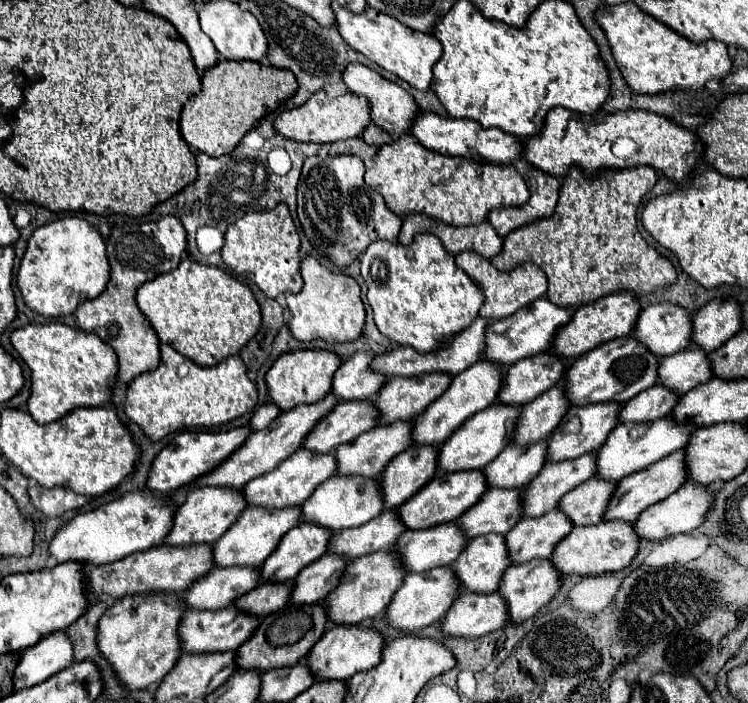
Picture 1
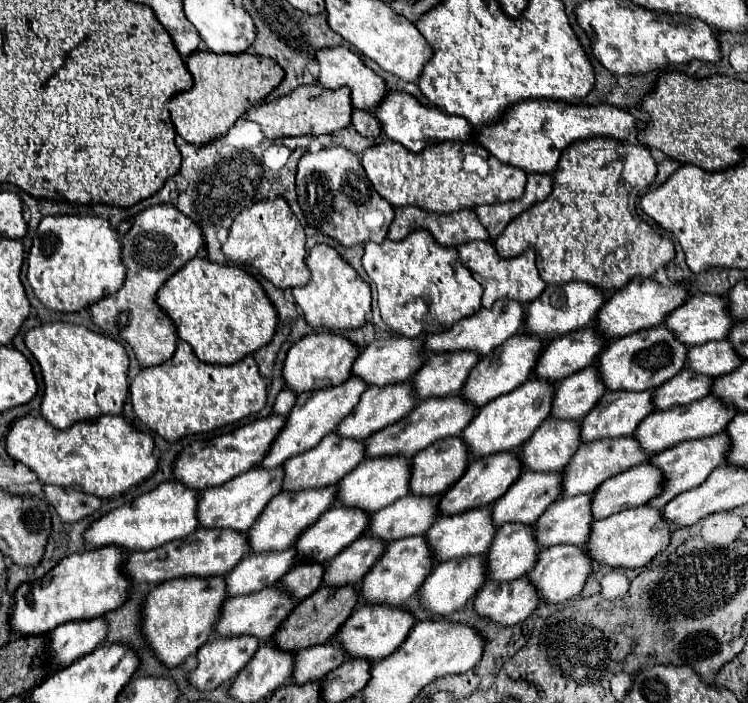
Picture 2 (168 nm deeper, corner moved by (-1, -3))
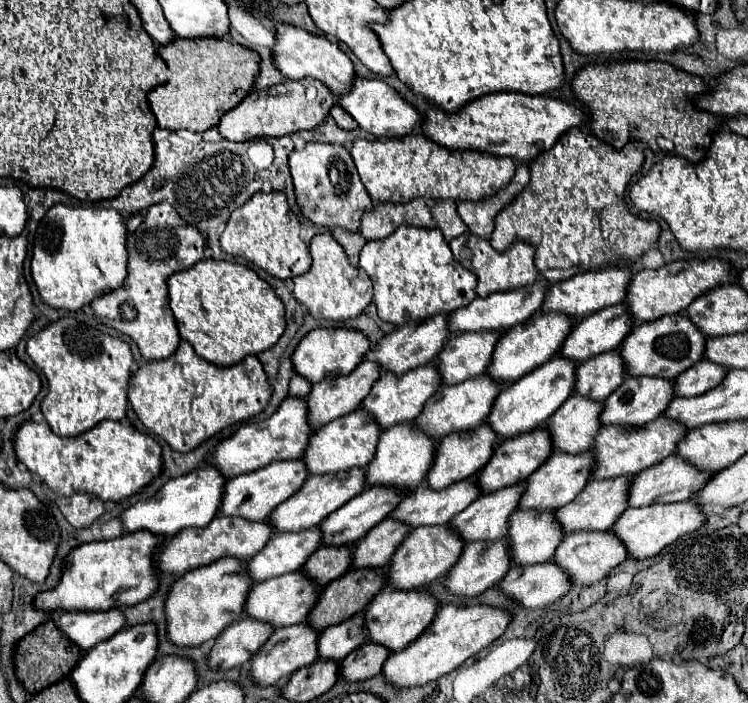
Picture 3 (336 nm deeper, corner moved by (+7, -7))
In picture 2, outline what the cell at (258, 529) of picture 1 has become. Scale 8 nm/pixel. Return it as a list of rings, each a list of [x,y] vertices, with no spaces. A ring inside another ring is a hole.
[[[330,484],[326,488],[316,488],[316,490],[300,490],[300,492],[280,492],[270,500],[270,504],[264,508],[260,518],[254,522],[254,526],[246,532],[250,546],[254,552],[270,552],[270,550],[286,550],[290,548],[298,536],[310,528],[326,510],[336,500],[336,486]]]

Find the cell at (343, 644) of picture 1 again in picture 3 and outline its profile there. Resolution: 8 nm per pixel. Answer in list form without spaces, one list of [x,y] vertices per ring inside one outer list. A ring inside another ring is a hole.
[[[382,588],[374,596],[374,600],[364,608],[368,640],[386,646],[390,652],[402,650],[406,644],[410,644],[410,640],[416,640],[426,630],[436,610],[438,610],[438,602],[426,592],[418,592],[418,590],[402,592],[402,590]]]

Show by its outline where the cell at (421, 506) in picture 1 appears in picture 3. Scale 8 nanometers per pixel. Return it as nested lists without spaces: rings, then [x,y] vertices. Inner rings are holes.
[[[538,428],[530,434],[520,434],[520,438],[508,438],[506,442],[500,442],[494,448],[488,464],[472,480],[478,484],[482,494],[496,492],[506,486],[514,486],[514,484],[520,484],[522,480],[526,480],[548,456],[550,456],[550,436],[546,434],[544,428]]]

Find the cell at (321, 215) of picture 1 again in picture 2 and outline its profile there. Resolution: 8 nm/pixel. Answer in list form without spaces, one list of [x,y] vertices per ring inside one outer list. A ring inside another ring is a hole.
[[[344,146],[322,148],[320,152],[304,152],[296,174],[298,204],[310,226],[336,238],[342,246],[356,246],[366,242],[384,242],[394,208],[374,190],[360,158]]]

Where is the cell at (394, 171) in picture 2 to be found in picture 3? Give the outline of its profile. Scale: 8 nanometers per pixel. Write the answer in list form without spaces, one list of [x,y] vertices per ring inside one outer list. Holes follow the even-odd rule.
[[[420,132],[400,140],[356,140],[350,154],[374,202],[410,202],[420,196],[454,202],[486,200],[510,182],[516,170],[510,158],[494,158],[472,150],[448,150]]]

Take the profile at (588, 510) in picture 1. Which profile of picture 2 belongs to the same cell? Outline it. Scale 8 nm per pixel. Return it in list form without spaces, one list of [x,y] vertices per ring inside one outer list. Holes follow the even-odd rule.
[[[642,464],[606,480],[592,500],[592,514],[596,520],[612,516],[632,506],[642,506],[662,494],[664,474],[658,466]]]

